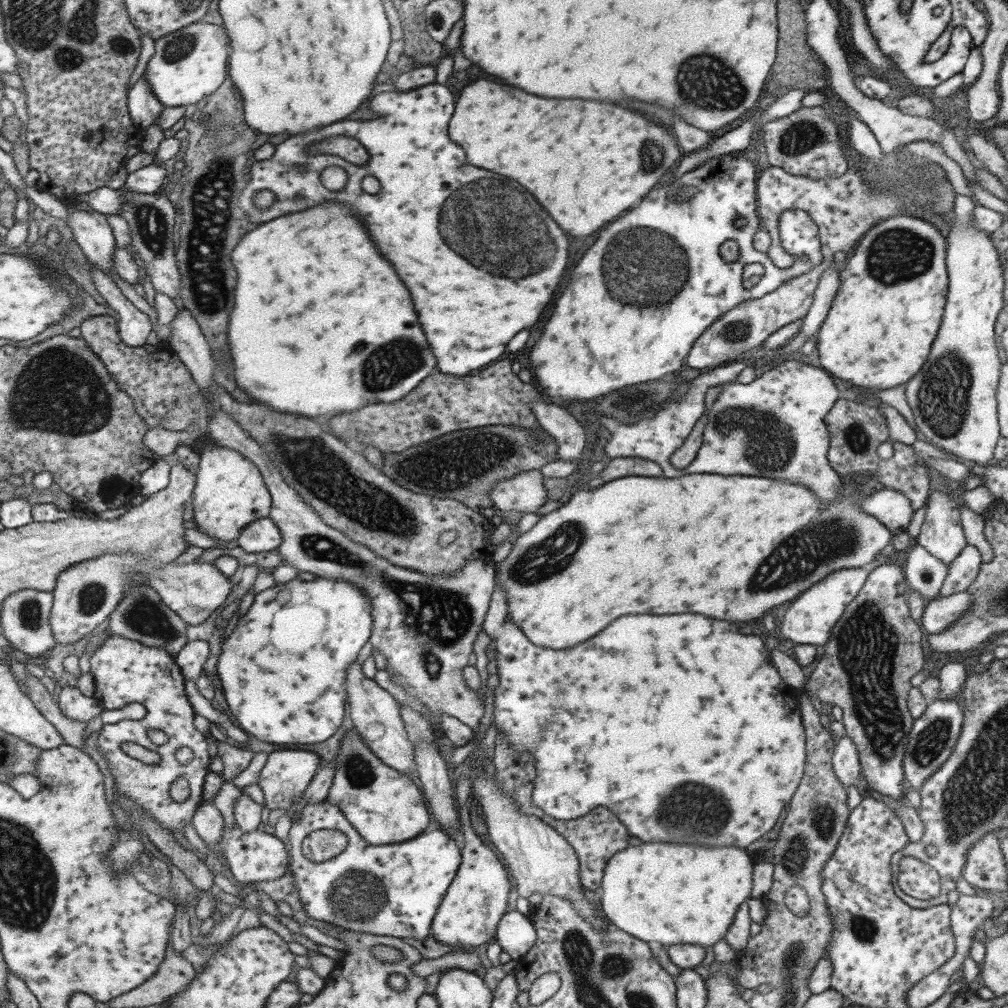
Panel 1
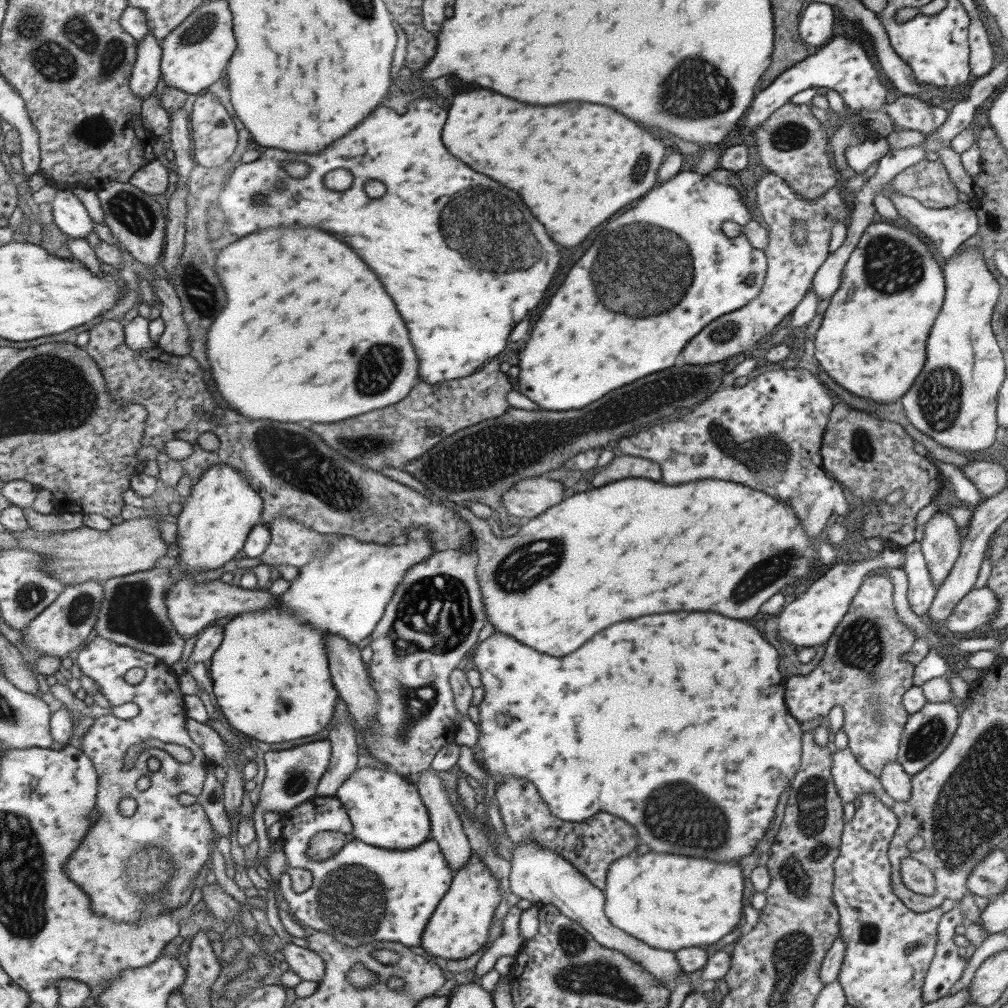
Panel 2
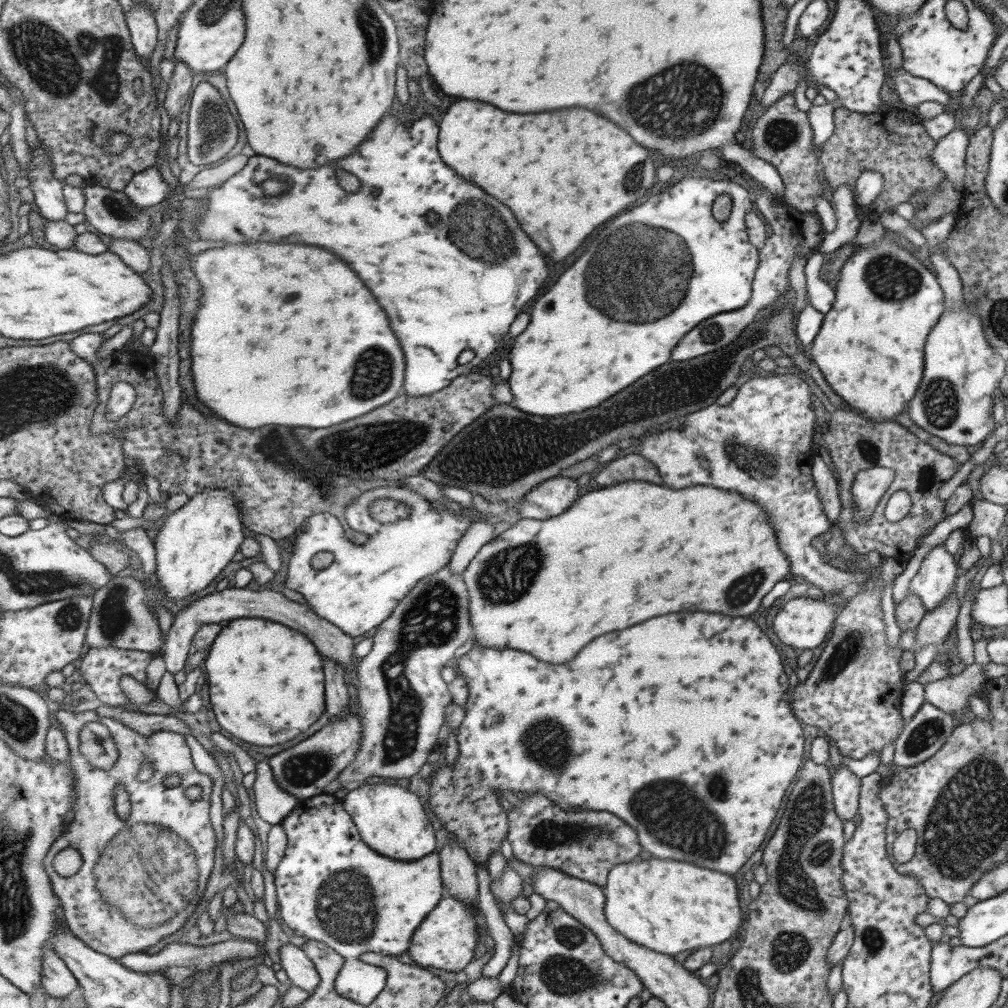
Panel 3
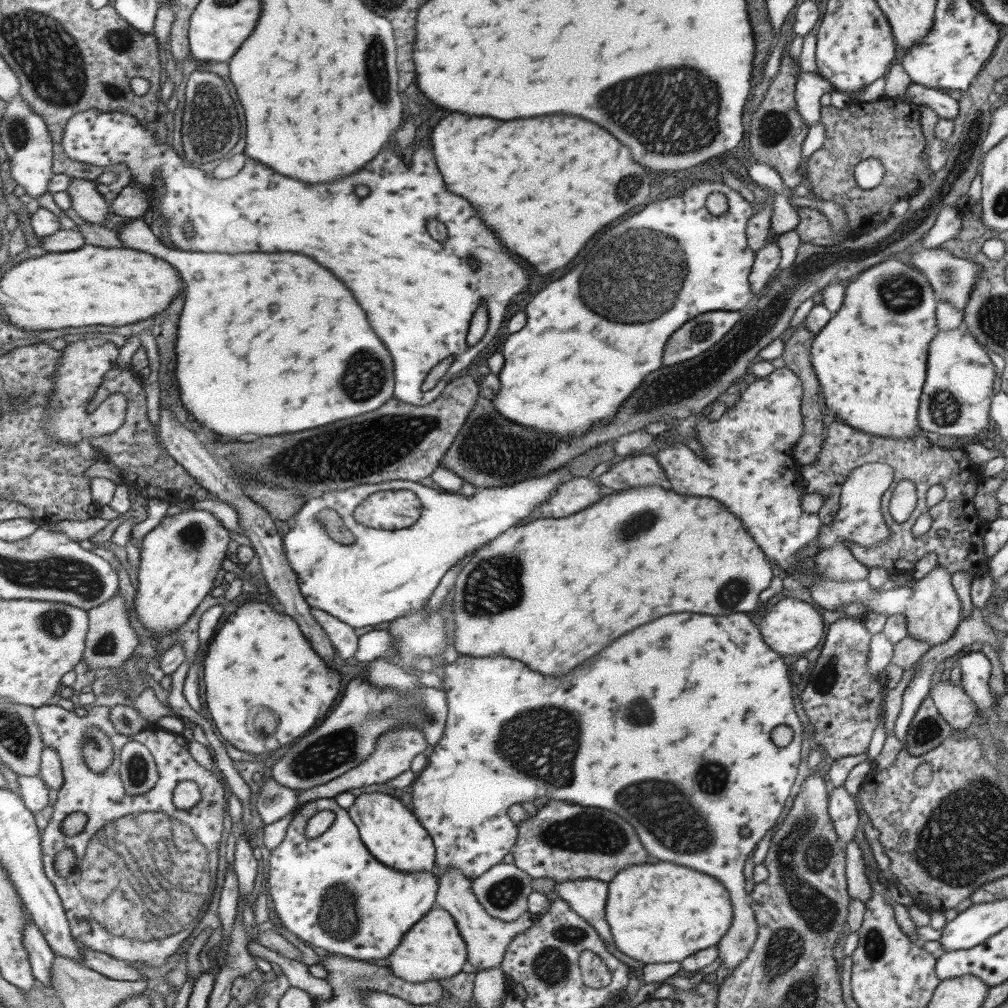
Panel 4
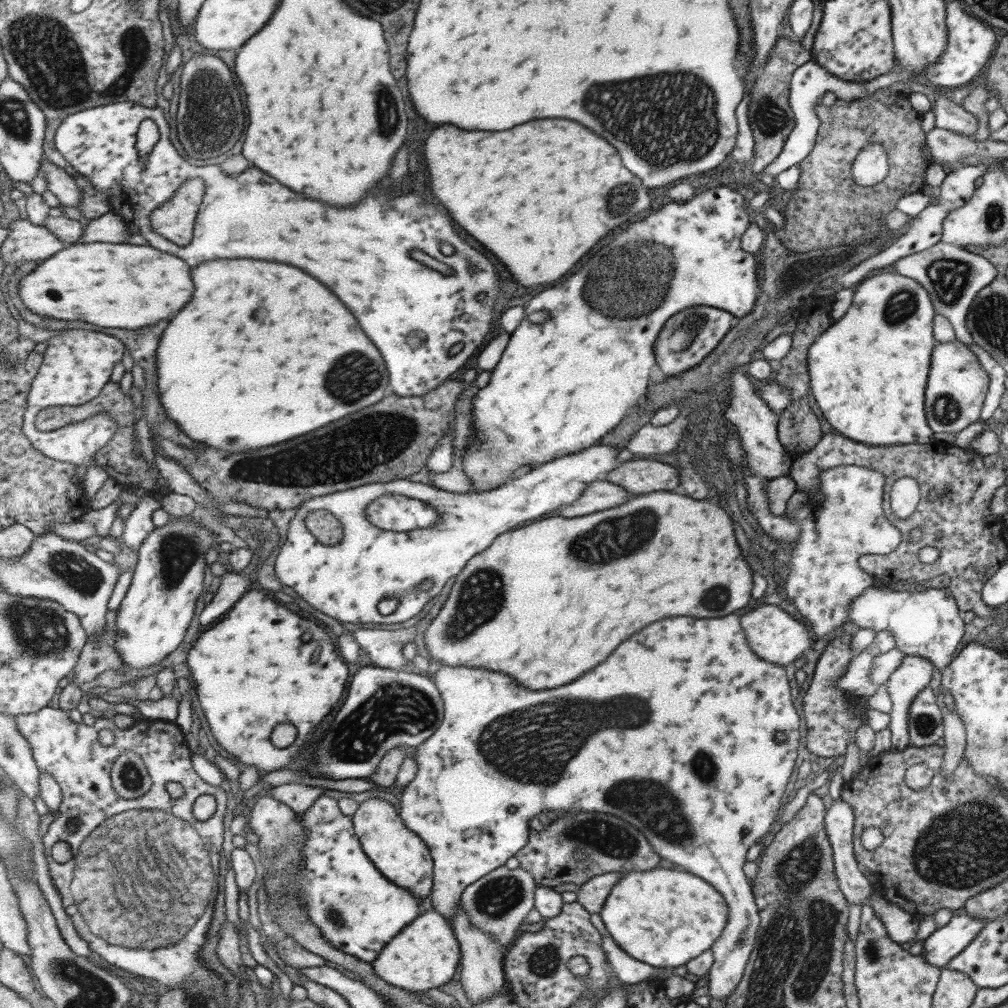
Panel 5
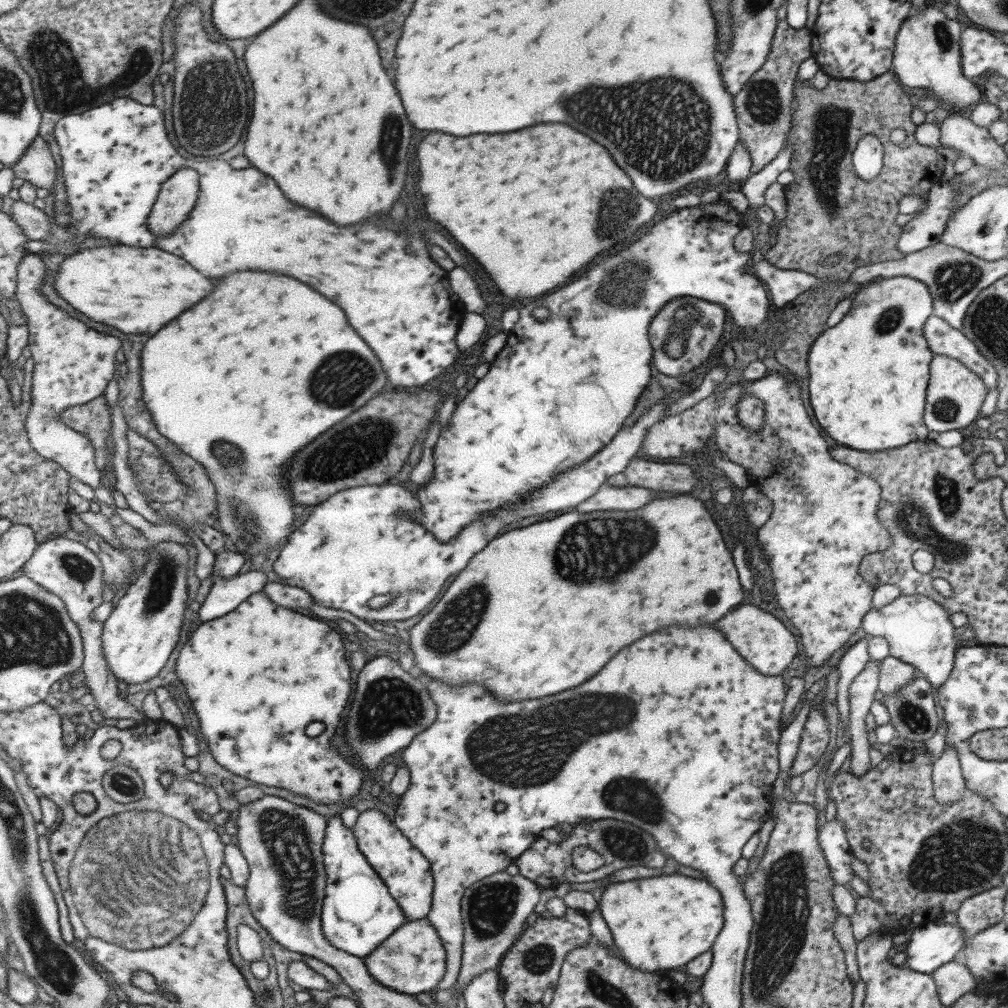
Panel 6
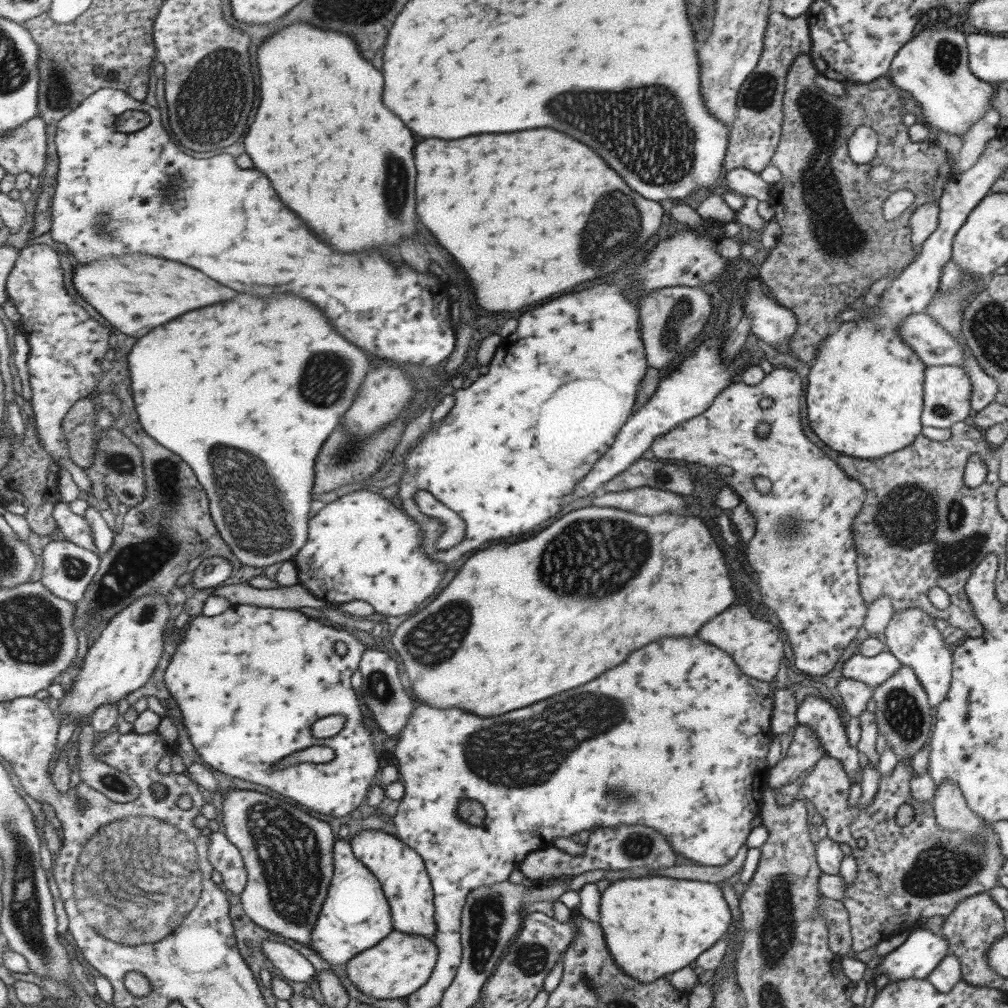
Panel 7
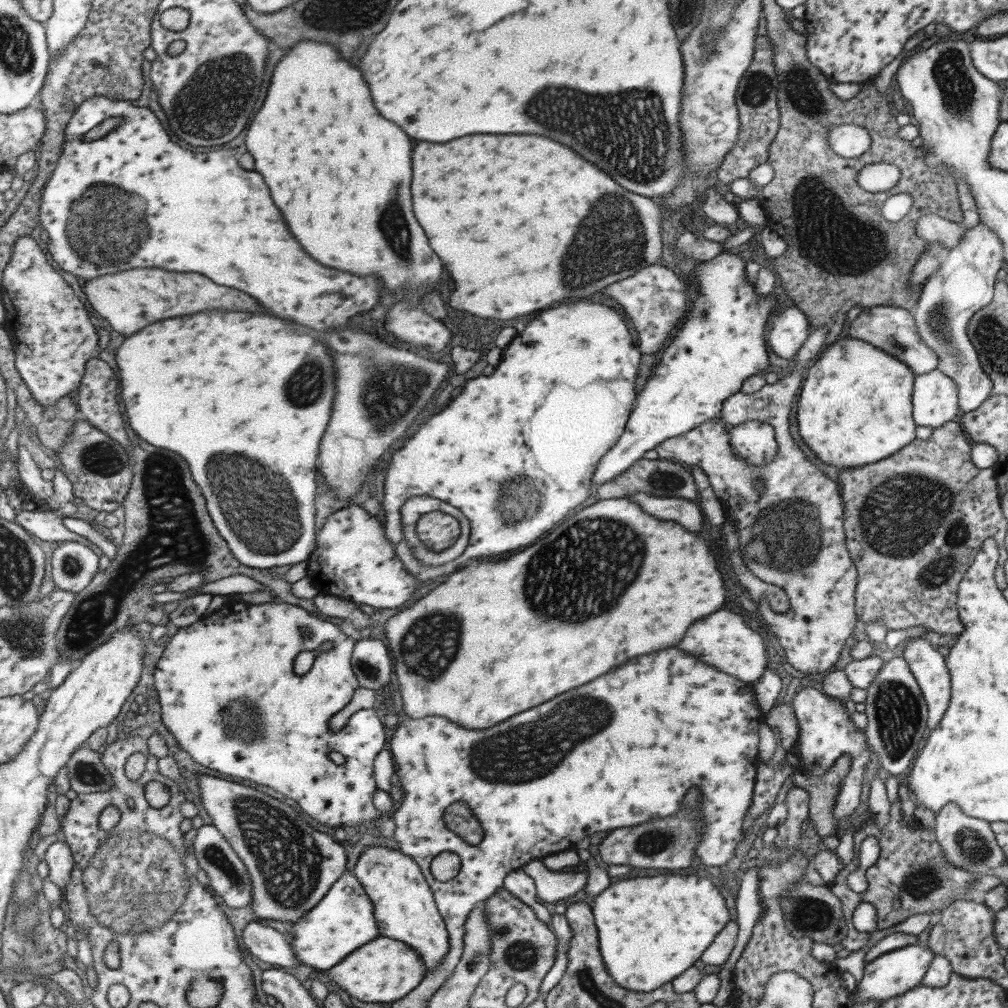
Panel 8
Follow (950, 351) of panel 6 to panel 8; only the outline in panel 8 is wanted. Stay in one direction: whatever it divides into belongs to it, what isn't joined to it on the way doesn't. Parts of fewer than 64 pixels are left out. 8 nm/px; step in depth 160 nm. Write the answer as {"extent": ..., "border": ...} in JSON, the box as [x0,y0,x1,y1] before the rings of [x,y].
{"extent":[847,306,937,375],"border":[[[893,306],[865,307],[849,323],[847,336],[862,340],[879,351],[894,356],[915,375],[925,374],[937,366],[937,355],[919,338],[911,311]]]}

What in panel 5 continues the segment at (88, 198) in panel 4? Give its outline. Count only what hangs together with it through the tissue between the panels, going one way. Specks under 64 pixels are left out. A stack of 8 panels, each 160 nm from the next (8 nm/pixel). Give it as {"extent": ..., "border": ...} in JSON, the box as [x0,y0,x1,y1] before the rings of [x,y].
{"extent":[42,158,83,208],"border":[[[46,158],[42,161],[42,174],[48,183],[48,191],[57,195],[63,206],[73,206],[78,208],[83,202],[83,191],[79,184],[65,170],[57,168],[51,164],[51,160]]]}

